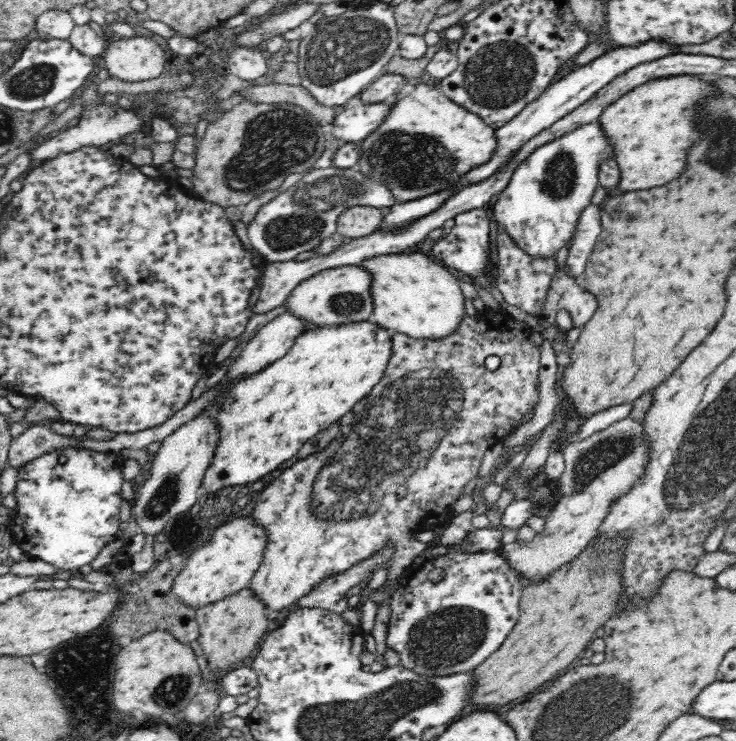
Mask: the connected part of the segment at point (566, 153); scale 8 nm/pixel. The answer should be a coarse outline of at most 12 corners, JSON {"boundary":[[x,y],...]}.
{"boundary":[[598,120],[536,147],[490,211],[552,258],[591,205],[614,145]]}

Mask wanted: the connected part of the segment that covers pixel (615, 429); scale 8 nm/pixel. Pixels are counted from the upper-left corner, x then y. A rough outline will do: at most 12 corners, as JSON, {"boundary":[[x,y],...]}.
{"boundary":[[629,416],[563,448],[559,497],[532,540],[500,548],[544,580],[597,536],[644,478]]}

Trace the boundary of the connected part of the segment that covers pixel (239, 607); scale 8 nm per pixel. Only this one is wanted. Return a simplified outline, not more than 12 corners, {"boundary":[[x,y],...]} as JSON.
{"boundary":[[249,588],[196,609],[203,669],[251,656],[268,632]]}

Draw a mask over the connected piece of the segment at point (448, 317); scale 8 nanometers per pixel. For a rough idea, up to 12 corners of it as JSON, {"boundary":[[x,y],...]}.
{"boundary":[[413,250],[361,263],[376,324],[443,340],[466,310],[456,275]]}

